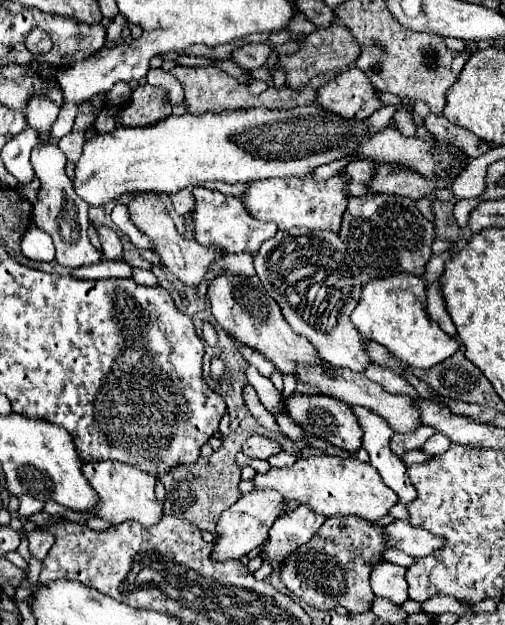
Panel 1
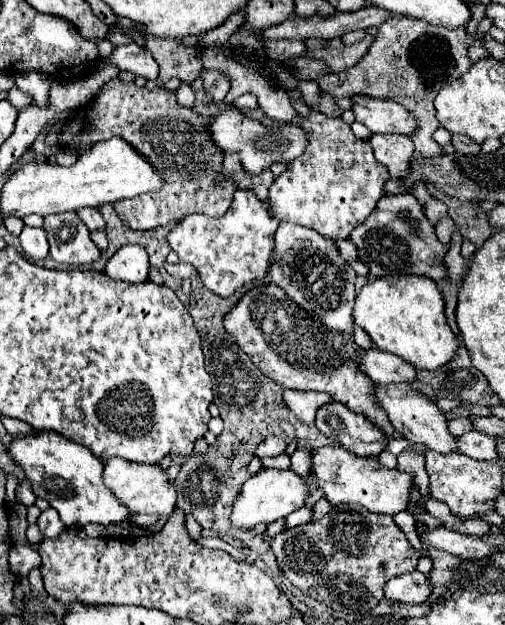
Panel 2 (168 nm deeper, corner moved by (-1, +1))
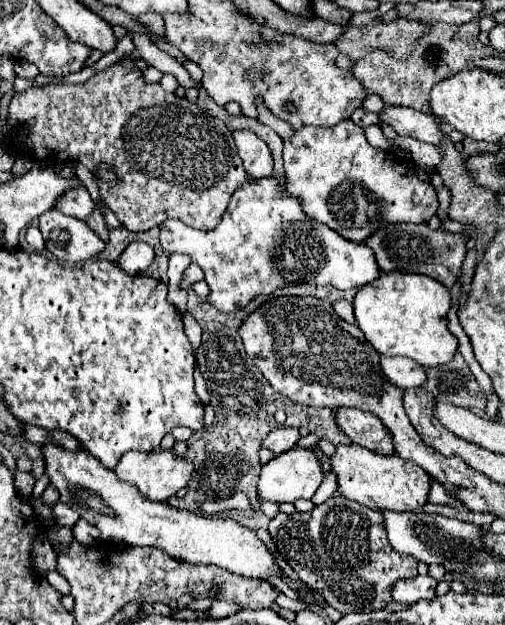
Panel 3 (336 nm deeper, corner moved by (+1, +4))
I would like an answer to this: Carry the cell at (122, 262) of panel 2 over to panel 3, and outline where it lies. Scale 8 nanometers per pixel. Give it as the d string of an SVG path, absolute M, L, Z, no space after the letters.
M131 242L125 252L119 256L117 264L119 268L123 268L123 272L127 272L129 276L135 276L135 274L143 274L149 264L153 262L155 254L153 254L153 248L147 244L147 242Z

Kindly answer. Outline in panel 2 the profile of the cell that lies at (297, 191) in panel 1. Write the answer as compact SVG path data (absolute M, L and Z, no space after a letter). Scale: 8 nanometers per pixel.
M311 113L309 117L301 117L299 125L305 129L309 143L305 153L293 159L287 171L273 181L269 189L271 215L279 221L287 219L315 229L329 239L347 239L353 227L363 223L385 195L387 167L377 163L371 143L357 139L343 119Z

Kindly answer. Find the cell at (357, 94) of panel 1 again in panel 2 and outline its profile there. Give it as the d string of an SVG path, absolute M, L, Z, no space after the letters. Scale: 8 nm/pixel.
M365 95L351 99L357 121L371 133L401 133L409 137L417 129L417 119L413 119L413 113L393 99L371 99Z

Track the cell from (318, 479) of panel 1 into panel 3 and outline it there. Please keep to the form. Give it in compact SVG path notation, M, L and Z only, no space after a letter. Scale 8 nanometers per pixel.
M341 444L331 456L331 472L337 476L337 492L341 496L365 504L373 510L411 512L419 510L427 502L429 474L411 460L403 460L397 454L381 456L357 444Z

